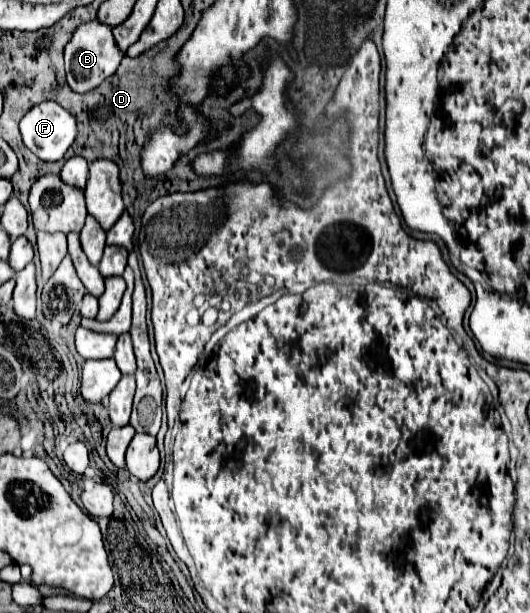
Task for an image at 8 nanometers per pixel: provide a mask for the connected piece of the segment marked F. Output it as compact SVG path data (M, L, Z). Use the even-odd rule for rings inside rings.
M46 100L40 102L38 106L32 106L26 116L20 122L20 134L24 144L44 162L58 162L64 158L66 150L70 148L70 144L74 142L78 132L78 122L76 116L72 116L70 112L66 112L58 102L54 100Z

